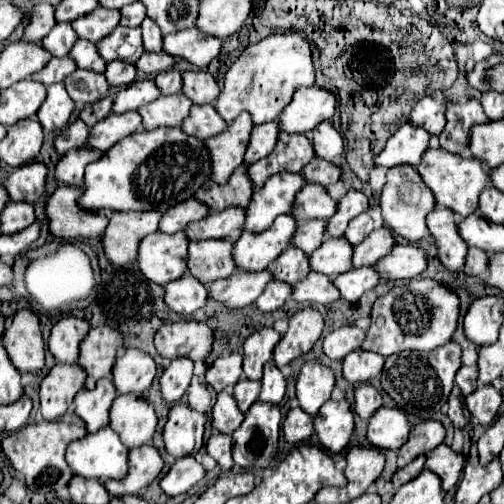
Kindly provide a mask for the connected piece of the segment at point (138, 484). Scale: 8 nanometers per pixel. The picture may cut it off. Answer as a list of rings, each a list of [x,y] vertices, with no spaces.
[[[144,444],[130,450],[128,456],[128,474],[120,482],[104,482],[106,490],[114,496],[126,496],[126,494],[138,494],[144,490],[162,470],[162,458],[160,452],[152,444]]]

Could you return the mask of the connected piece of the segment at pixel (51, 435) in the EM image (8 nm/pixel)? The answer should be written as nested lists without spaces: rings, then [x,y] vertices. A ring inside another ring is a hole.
[[[64,414],[60,416],[56,422],[34,422],[28,424],[24,428],[20,428],[18,432],[8,434],[2,440],[2,450],[8,456],[8,460],[12,462],[14,470],[24,476],[26,486],[34,492],[48,492],[48,490],[58,490],[68,486],[68,480],[72,478],[72,472],[64,460],[64,450],[68,446],[70,440],[82,438],[86,434],[86,426],[80,420],[80,416],[76,414]]]

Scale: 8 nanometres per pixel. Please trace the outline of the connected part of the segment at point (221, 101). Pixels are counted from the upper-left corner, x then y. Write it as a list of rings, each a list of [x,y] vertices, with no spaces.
[[[296,32],[272,34],[256,44],[250,44],[226,72],[220,98],[216,100],[216,110],[226,122],[232,122],[244,110],[252,114],[254,124],[272,122],[278,120],[284,106],[288,106],[296,88],[312,84],[314,62],[310,42]]]

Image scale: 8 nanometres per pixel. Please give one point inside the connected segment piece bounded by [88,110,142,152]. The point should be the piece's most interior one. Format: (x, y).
(105, 134)

